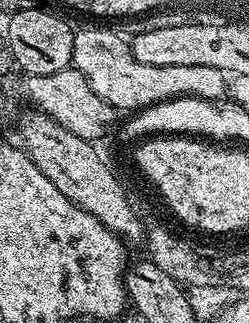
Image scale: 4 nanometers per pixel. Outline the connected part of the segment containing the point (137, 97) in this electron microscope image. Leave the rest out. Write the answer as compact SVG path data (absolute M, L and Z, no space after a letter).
M78 27L74 31L72 67L83 74L103 102L121 114L137 113L153 104L184 96L217 102L227 92L227 73L223 70L215 70L215 66L147 66L133 57L127 40L109 28Z

